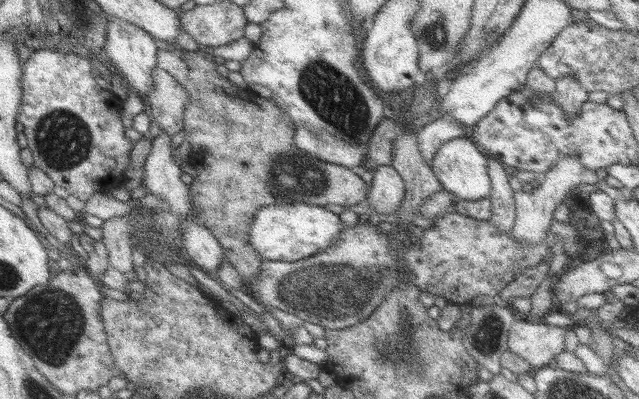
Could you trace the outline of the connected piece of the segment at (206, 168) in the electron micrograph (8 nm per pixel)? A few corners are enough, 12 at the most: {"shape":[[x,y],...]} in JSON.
{"shape":[[158,49],[188,94],[195,216],[245,286],[259,208],[353,209],[368,187],[293,145],[203,51]]}

